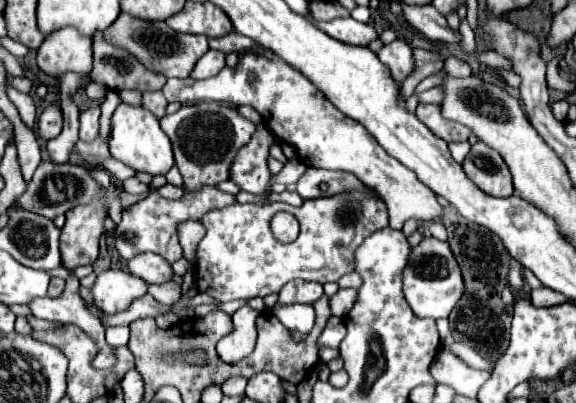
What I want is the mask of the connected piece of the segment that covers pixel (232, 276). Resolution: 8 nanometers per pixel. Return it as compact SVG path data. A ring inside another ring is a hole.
M352 190L328 198L306 200L302 206L284 202L268 206L232 204L210 210L200 224L206 228L206 236L196 250L196 288L218 302L232 302L278 294L290 280L310 280L318 284L336 282L340 276L354 270L354 248L372 232L388 226L388 210L378 196ZM278 212L290 212L300 222L300 234L292 244L272 238L270 220Z

